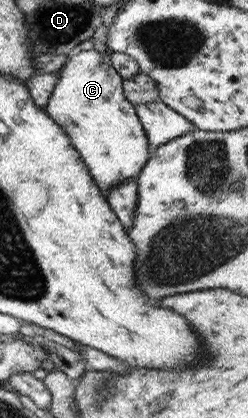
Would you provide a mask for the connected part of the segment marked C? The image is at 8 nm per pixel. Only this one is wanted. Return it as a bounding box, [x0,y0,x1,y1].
[44,50,151,197]

